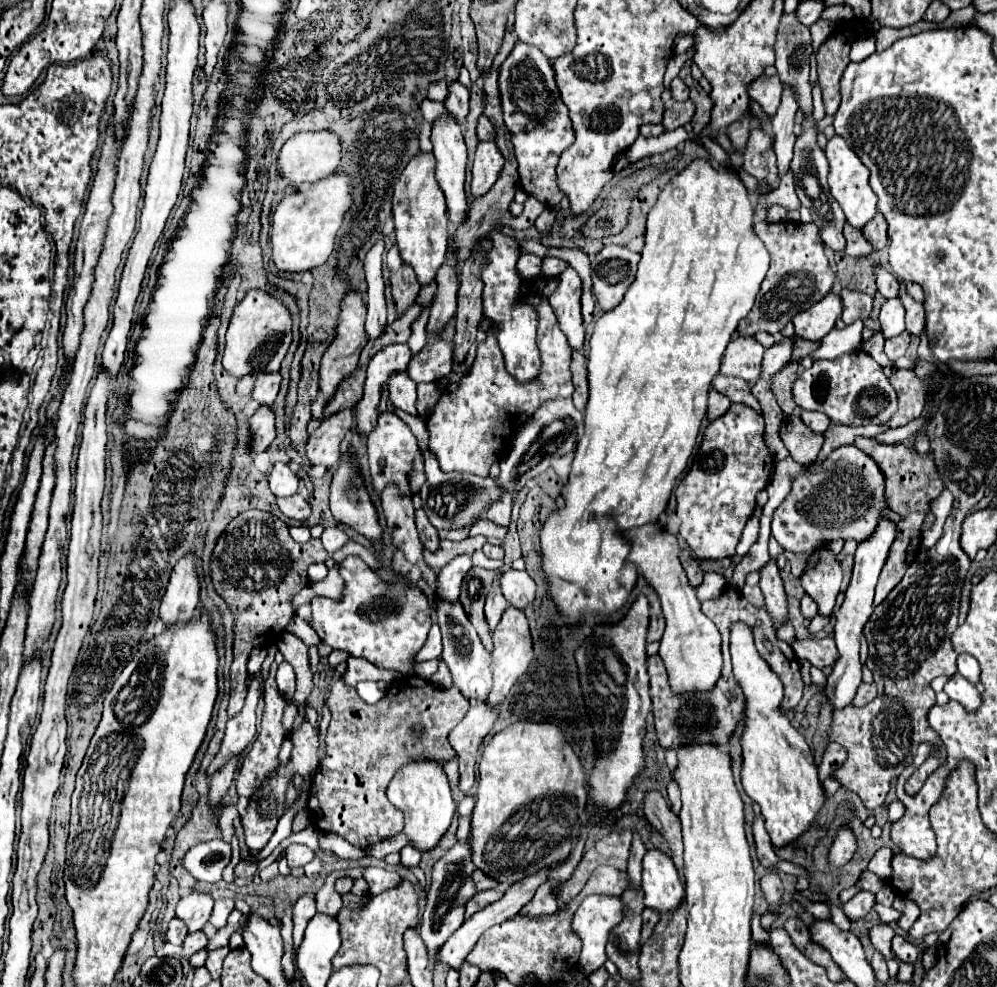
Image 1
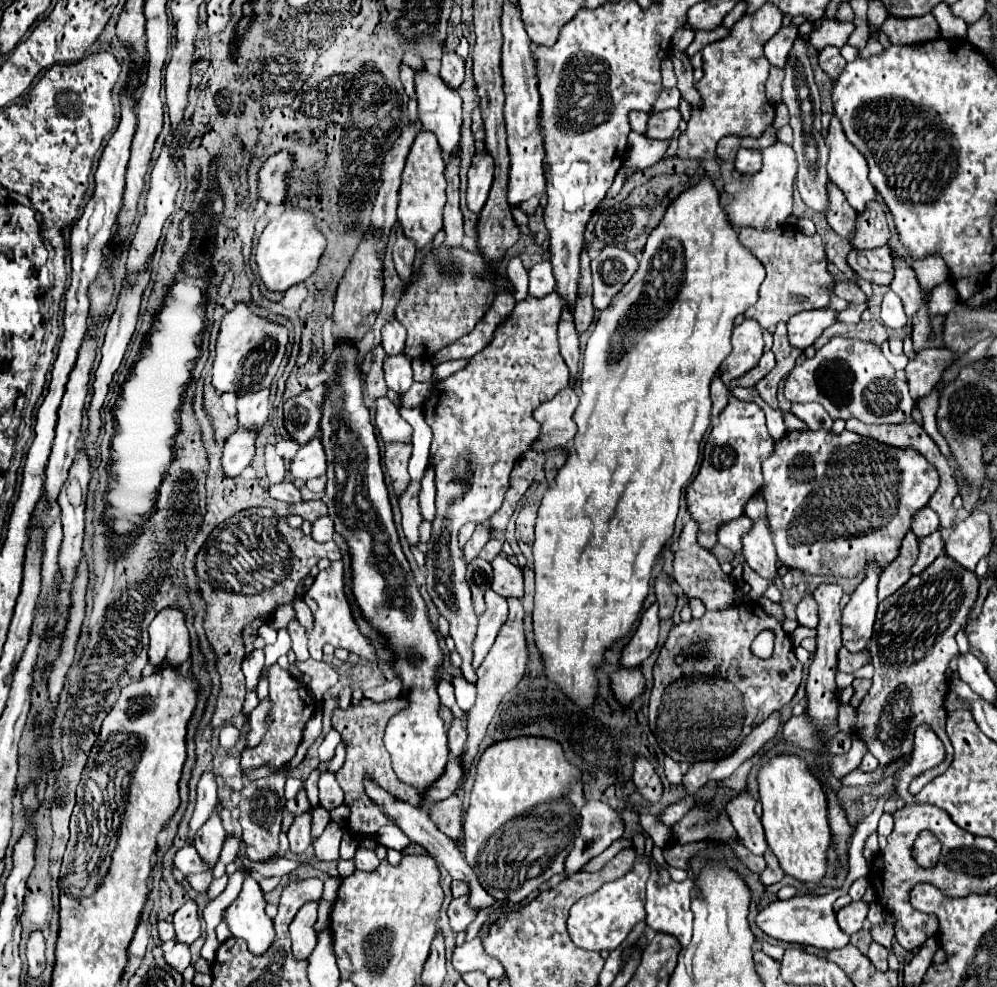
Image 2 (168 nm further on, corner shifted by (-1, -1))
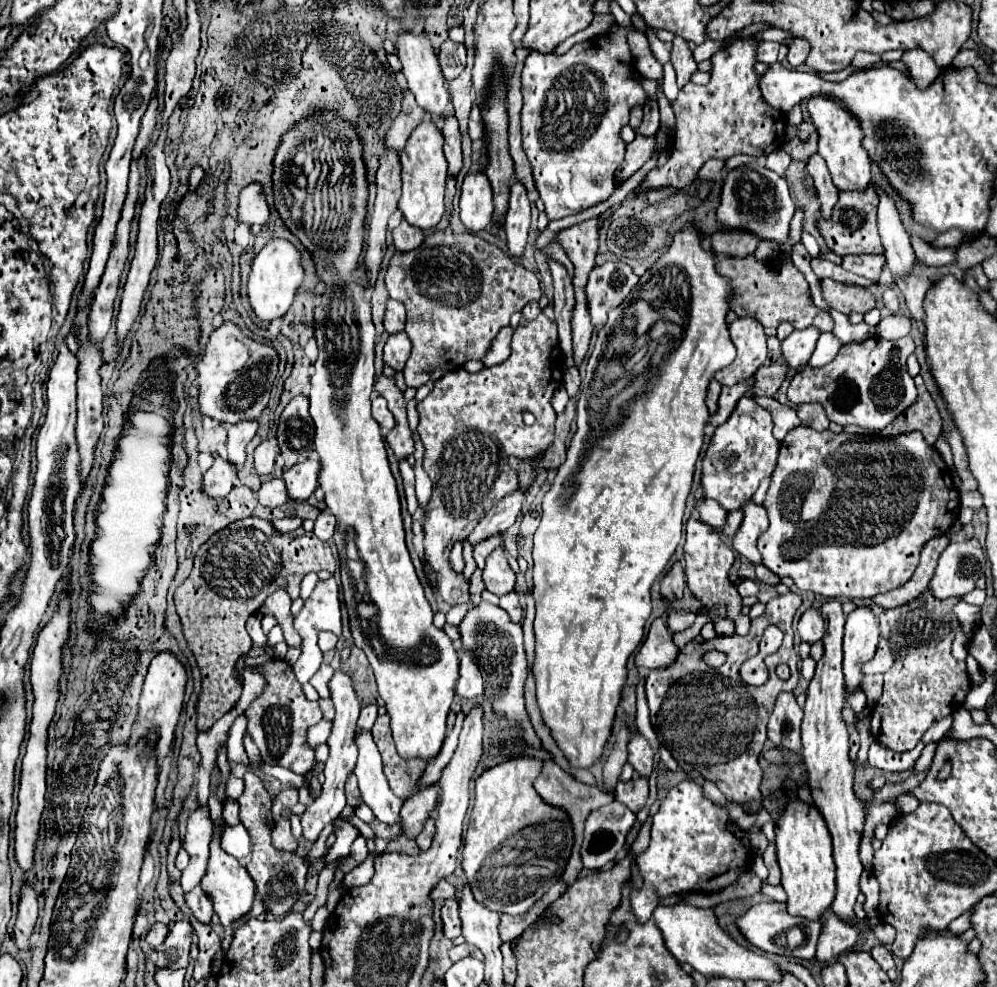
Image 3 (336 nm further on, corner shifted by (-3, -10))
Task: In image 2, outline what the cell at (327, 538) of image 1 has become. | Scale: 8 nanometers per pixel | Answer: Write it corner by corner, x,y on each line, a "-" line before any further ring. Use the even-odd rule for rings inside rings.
328,515
318,517
312,523
312,539
324,543
324,541
330,541
332,537
334,537
334,523
332,523
332,519

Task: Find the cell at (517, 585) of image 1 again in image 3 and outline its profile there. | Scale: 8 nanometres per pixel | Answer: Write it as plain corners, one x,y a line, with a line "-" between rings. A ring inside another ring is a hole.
498,548
496,552
492,552
492,556
488,556
486,566
484,566
482,572
484,572
486,588
492,594
496,594
496,596
504,596
504,594
512,592
514,586
516,586
516,574
510,568
510,564
508,564
502,548

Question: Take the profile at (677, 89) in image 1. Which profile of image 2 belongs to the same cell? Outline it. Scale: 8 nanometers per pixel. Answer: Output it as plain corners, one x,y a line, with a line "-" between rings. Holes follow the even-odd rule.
676,87
674,89
664,89
660,93
660,97
656,99
650,113
658,113
658,111
664,111
664,109
670,109
670,107
678,107
678,101
680,101
680,91

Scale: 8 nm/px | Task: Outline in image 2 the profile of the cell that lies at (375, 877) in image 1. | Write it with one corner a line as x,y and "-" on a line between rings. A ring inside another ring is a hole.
358,847
354,855
354,865
360,871
374,871
378,867
378,857
370,847

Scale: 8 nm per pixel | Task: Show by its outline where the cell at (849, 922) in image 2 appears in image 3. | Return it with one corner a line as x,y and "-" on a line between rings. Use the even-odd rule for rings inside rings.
838,916
826,918
822,936
818,940
816,958
820,962
830,962
830,960
846,954
848,950
852,950
856,940
858,940
858,930
848,926
848,922
840,920

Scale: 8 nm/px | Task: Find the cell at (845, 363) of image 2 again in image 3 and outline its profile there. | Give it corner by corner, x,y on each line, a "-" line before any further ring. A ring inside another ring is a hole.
870,336
864,342
844,344
826,366
800,368
790,380
788,400
796,406
816,402
826,410
828,420
840,426
854,424
864,430
882,430
916,402
916,386
906,370
906,358
912,352
914,342
910,336
900,340

